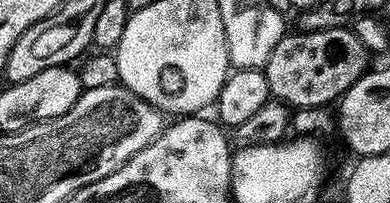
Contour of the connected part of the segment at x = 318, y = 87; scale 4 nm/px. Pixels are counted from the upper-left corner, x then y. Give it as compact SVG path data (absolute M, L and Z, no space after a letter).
M351 27L331 28L317 32L293 31L285 34L270 50L270 58L262 69L269 93L293 109L322 107L339 101L355 80L369 71L368 52L352 33Z

